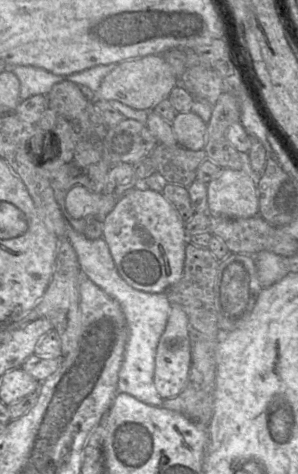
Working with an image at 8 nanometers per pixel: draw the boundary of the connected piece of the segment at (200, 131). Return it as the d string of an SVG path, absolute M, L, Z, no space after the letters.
M177 113L171 125L178 145L193 151L204 148L207 136L206 123L196 113Z

